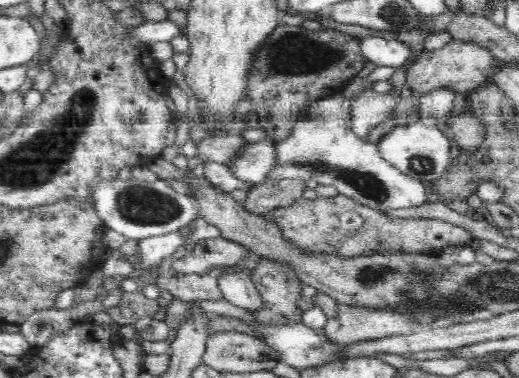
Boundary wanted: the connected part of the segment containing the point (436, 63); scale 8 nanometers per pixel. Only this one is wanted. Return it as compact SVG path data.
M450 40L440 49L431 51L424 49L406 71L405 83L412 90L412 97L416 97L416 105L418 105L418 99L424 93L430 93L432 89L438 89L438 87L449 87L456 94L471 94L477 88L489 83L489 78L499 64L492 52L480 44Z

